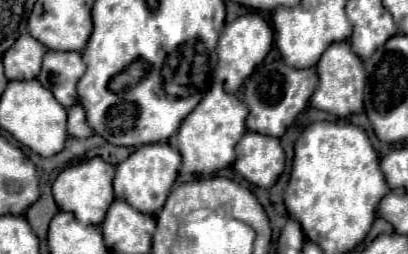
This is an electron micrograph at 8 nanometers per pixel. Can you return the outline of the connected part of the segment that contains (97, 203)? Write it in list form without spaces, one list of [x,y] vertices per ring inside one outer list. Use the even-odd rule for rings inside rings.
[[[90,158],[90,160],[78,162],[58,174],[56,182],[52,184],[54,200],[60,210],[72,212],[78,222],[98,226],[98,224],[102,224],[108,206],[114,202],[112,180],[114,180],[114,166],[104,162],[102,158]]]

